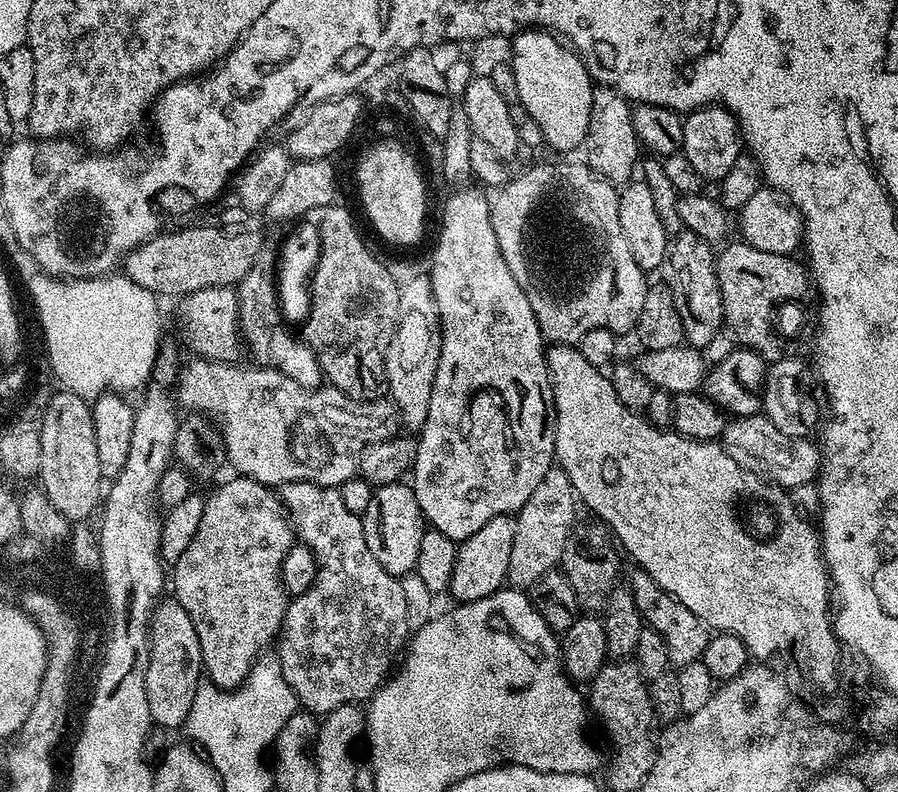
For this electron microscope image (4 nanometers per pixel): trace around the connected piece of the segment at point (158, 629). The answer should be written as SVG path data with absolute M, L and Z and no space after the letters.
M164 598L155 605L156 617L152 620L152 633L146 636L146 663L144 690L151 723L160 728L179 729L188 721L190 706L194 702L198 679L202 672L202 650L198 630L190 622L190 614L182 610L175 598Z

